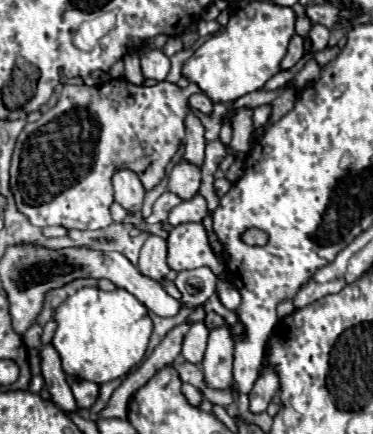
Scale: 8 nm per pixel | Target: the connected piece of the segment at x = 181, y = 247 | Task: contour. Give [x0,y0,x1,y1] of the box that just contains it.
[166,223,224,275]

